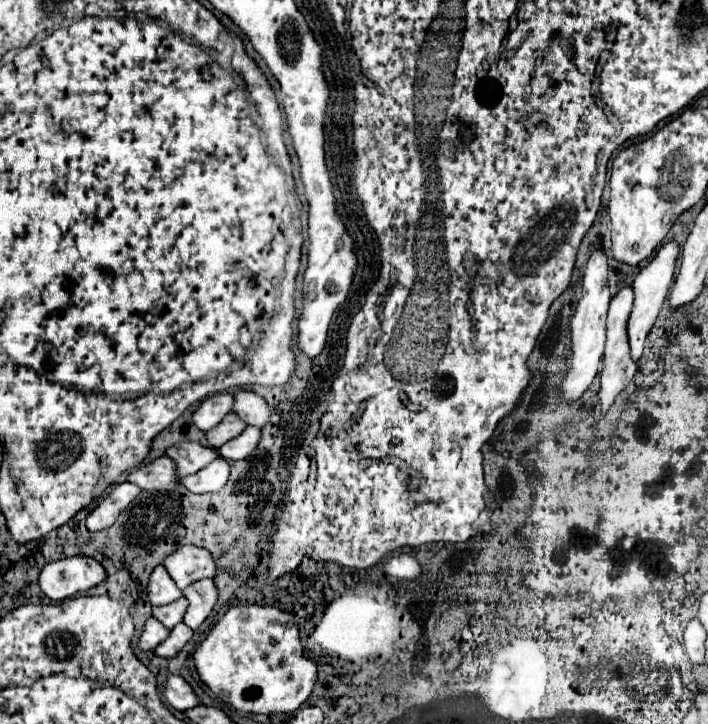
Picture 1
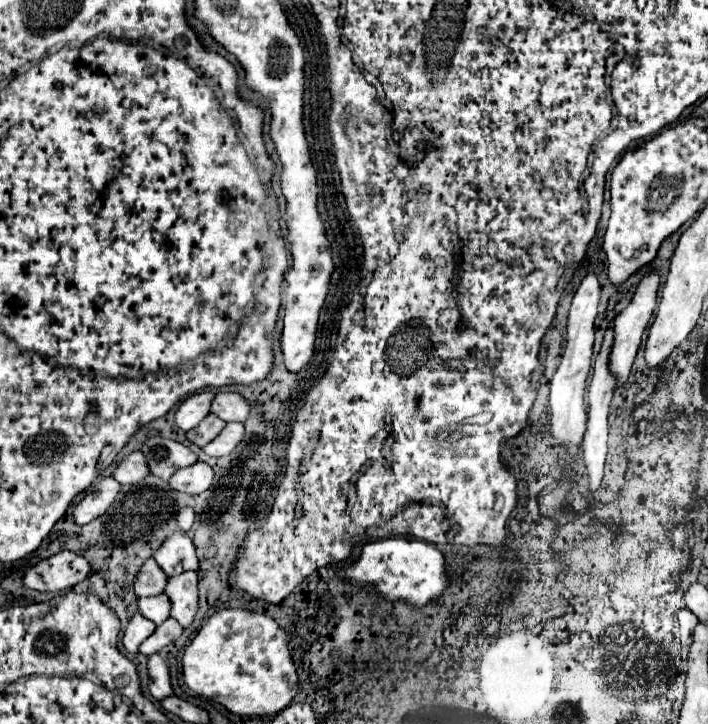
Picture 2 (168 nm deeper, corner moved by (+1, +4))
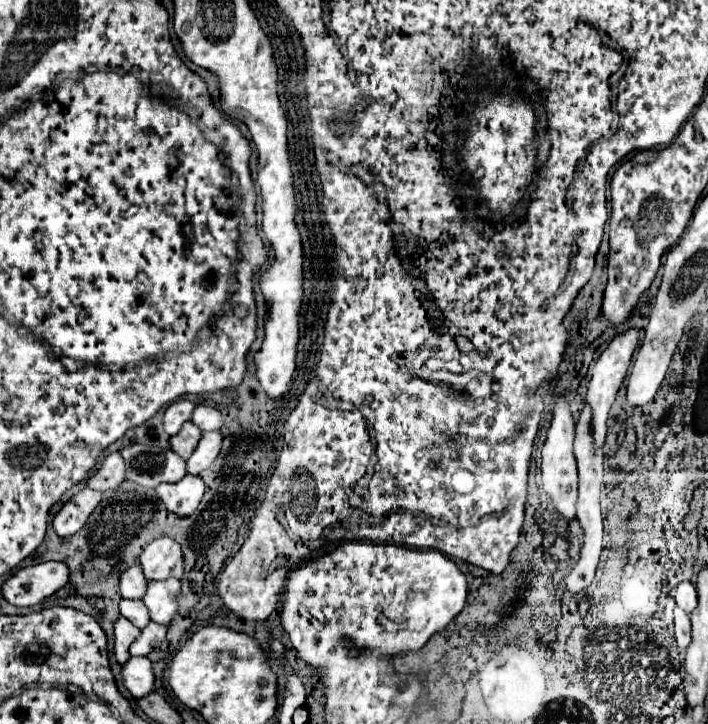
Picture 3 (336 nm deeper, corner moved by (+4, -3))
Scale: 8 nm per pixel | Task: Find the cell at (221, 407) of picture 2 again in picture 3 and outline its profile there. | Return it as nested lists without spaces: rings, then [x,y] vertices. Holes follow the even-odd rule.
[[[198,405],[194,409],[192,421],[198,427],[202,427],[202,431],[220,431],[220,427],[224,425],[222,411],[218,411],[216,407],[210,407],[210,405]]]

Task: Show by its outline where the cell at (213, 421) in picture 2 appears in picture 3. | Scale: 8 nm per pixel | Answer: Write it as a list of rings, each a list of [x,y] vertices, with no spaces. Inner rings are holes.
[[[190,421],[190,423],[182,425],[182,431],[178,435],[170,437],[172,451],[176,451],[182,459],[188,459],[190,453],[196,449],[200,437],[202,437],[202,429]]]

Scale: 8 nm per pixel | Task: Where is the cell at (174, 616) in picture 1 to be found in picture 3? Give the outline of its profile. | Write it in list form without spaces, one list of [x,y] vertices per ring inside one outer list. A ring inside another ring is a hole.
[[[122,599],[120,601],[120,615],[126,617],[128,621],[132,621],[136,627],[144,629],[152,619],[148,615],[148,609],[142,601],[128,601],[128,599]]]

